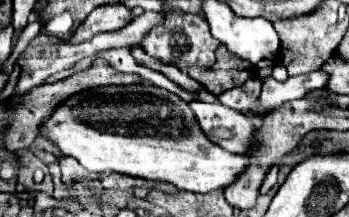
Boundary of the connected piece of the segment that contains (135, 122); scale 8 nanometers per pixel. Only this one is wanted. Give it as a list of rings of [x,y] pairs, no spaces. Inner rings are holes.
[[[112,85],[78,93],[56,107],[52,117],[42,125],[40,135],[46,135],[52,143],[58,145],[64,155],[74,157],[88,171],[114,171],[128,177],[172,183],[178,191],[192,193],[226,189],[238,179],[238,175],[242,175],[242,171],[246,171],[246,167],[252,165],[248,155],[236,155],[222,147],[216,147],[216,143],[210,143],[210,139],[206,139],[204,131],[198,127],[190,105],[178,95],[154,85]]]

